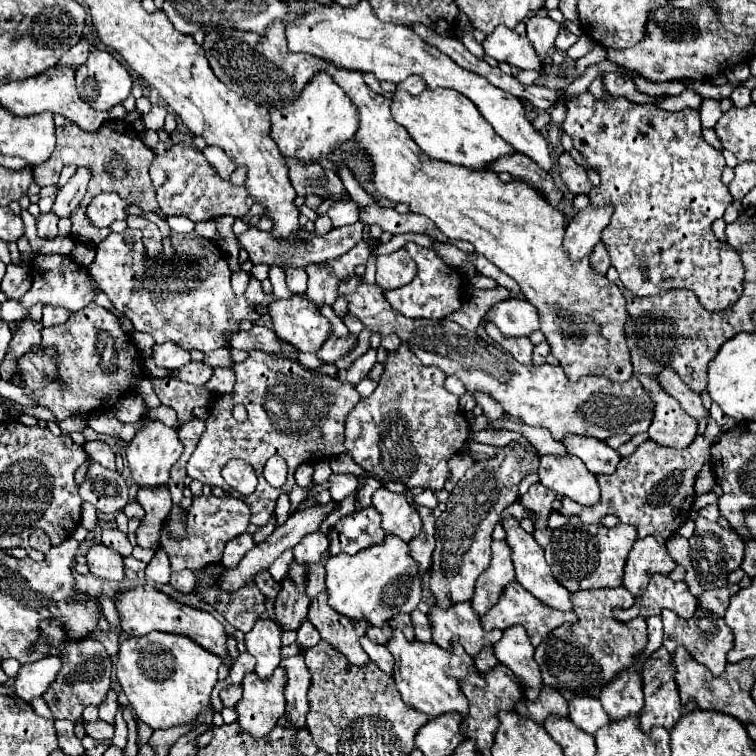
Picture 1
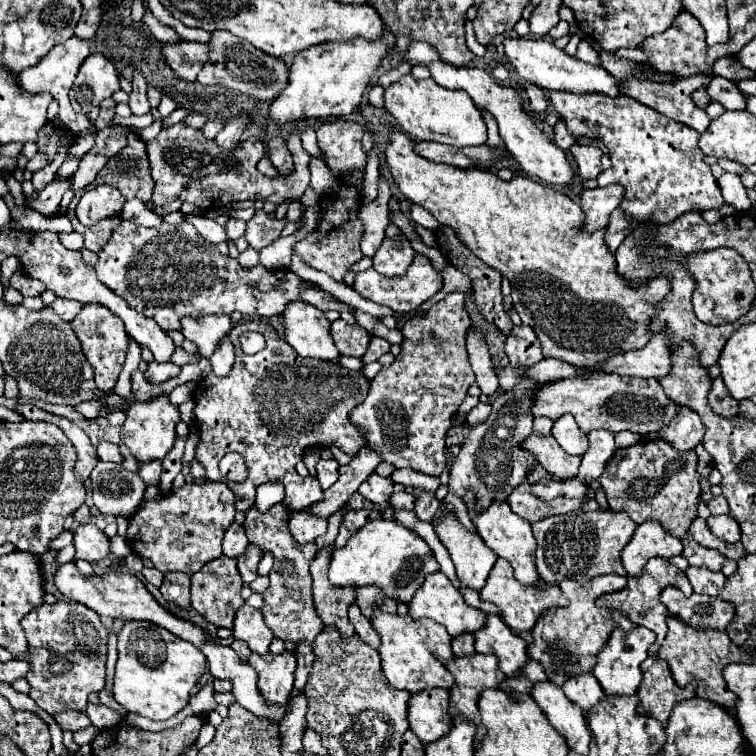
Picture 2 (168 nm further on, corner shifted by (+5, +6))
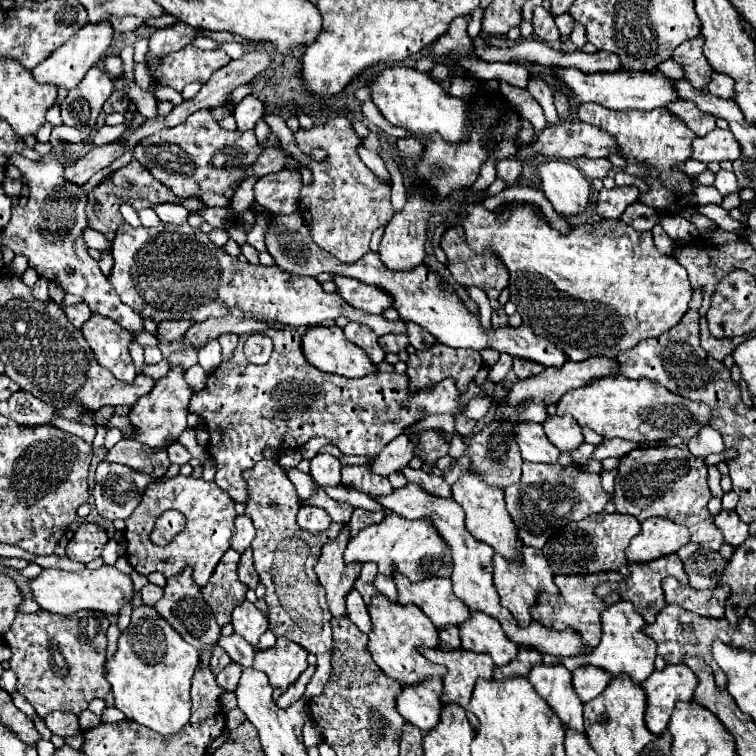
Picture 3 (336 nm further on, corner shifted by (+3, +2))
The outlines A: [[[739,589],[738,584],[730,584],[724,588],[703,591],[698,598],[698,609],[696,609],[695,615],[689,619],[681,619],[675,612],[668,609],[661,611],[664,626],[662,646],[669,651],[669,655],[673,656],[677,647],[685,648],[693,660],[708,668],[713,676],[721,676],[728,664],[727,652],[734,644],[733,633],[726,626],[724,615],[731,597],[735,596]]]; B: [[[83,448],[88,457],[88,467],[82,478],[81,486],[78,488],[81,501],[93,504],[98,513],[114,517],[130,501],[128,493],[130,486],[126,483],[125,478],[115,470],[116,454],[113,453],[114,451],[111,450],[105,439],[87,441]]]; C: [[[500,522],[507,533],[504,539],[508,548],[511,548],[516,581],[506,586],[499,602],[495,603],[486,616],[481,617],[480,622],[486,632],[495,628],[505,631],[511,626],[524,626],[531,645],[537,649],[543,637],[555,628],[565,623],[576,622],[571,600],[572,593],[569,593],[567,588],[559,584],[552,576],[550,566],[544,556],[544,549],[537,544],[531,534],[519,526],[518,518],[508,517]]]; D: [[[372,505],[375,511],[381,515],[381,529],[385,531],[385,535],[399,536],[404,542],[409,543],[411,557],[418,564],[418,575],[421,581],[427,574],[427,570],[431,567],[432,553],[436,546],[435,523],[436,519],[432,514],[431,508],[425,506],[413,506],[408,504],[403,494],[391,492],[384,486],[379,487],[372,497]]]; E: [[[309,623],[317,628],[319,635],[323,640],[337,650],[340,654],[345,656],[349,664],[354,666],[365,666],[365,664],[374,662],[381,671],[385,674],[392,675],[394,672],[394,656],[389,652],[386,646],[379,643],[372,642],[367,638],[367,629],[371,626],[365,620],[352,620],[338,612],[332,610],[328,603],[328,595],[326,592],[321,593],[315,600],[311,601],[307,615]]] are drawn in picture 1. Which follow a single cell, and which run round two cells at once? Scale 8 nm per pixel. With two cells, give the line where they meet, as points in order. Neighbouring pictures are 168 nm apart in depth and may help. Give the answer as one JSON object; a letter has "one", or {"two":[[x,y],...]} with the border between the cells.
{"A":{"two":[[698,607],[711,612],[723,617]]},"B":{"two":[[88,459],[92,458],[105,467],[114,470]]},"C":{"two":[[515,581],[518,581],[532,595],[547,605],[560,610],[573,611]]},"D":{"two":[[415,506],[414,508],[422,522],[422,529],[413,539],[407,542]]},"E":{"two":[[365,635],[359,639],[359,642],[362,650],[370,660]]}}

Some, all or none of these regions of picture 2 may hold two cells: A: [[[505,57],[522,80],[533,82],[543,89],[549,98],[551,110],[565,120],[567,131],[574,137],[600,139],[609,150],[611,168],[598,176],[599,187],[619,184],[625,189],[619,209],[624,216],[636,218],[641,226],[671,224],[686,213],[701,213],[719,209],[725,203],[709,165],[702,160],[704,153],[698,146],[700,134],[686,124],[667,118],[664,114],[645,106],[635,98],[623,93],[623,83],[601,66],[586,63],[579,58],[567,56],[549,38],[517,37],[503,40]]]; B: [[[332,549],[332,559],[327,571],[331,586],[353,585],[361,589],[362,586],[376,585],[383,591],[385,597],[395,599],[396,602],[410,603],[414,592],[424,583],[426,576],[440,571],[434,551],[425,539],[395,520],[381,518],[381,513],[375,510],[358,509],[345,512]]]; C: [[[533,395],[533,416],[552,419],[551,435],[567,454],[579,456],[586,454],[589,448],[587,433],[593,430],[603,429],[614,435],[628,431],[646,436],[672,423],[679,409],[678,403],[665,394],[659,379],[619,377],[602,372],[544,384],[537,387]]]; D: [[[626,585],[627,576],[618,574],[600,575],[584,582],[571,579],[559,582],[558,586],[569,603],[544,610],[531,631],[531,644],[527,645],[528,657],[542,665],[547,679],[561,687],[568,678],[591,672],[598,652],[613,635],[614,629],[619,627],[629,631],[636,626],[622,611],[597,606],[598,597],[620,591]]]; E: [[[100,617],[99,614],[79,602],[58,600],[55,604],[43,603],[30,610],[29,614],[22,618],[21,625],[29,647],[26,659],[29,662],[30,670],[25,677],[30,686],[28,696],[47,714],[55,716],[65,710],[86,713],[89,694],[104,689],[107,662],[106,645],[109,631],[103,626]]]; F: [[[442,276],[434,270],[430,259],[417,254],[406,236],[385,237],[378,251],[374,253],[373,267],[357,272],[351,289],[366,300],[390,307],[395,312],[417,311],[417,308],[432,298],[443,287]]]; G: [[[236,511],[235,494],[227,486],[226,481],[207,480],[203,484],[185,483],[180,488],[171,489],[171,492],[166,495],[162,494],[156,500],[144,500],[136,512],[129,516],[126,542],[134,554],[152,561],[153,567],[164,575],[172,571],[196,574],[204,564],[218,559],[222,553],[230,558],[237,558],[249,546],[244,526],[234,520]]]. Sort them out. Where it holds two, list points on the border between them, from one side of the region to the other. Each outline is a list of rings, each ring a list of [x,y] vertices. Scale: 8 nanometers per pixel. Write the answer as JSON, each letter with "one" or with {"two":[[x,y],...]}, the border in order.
{"A":{"two":[[544,91],[556,89],[574,91],[576,93],[604,93],[610,97],[623,94]]},"B":{"two":[[380,517],[378,516],[373,520],[367,521],[340,547],[334,546]]},"C":{"two":[[553,421],[564,413],[568,413],[577,426],[586,433]]},"D":"one","E":"one","F":{"two":[[416,253],[406,272],[397,276],[387,276],[375,270],[373,266]]},"G":{"two":[[234,522],[224,532],[220,544],[223,552]]}}

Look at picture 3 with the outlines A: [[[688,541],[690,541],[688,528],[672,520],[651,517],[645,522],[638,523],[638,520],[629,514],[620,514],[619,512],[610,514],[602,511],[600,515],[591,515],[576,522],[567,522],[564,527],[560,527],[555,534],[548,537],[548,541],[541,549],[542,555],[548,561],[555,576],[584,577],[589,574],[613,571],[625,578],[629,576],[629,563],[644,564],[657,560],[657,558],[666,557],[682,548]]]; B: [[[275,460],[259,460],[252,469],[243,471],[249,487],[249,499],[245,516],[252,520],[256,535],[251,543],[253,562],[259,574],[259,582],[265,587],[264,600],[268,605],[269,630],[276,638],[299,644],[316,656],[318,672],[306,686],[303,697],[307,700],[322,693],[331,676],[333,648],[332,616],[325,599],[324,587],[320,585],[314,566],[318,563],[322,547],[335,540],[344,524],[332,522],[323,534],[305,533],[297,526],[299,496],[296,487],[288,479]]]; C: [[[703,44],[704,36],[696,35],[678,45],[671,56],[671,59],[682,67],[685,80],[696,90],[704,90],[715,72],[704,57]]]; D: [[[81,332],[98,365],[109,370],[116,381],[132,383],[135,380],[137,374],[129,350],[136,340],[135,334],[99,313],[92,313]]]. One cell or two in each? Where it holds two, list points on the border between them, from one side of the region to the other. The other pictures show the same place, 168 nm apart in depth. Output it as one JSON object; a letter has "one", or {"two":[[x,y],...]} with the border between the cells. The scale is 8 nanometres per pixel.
{"A":{"two":[[641,523],[640,530],[629,541],[624,550],[625,557],[629,562]]},"B":"one","C":"one","D":"one"}

